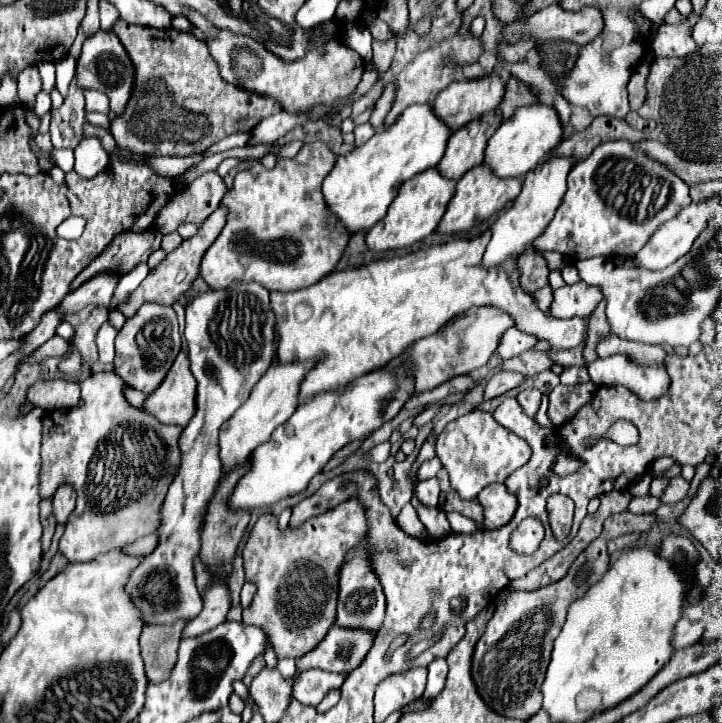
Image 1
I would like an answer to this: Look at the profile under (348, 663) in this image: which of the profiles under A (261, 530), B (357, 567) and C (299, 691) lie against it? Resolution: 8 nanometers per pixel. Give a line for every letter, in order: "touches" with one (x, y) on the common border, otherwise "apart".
A: touches (315, 645)
B: touches (353, 629)
C: touches (321, 668)

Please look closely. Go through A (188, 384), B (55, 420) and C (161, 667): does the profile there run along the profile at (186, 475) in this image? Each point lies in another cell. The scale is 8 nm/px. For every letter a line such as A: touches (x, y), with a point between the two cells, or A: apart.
A: touches (195, 388)
B: touches (171, 481)
C: touches (165, 624)

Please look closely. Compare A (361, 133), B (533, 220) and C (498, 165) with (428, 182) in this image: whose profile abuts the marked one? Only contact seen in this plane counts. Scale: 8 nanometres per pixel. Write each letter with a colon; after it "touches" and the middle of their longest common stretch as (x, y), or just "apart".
A: apart
B: apart
C: apart

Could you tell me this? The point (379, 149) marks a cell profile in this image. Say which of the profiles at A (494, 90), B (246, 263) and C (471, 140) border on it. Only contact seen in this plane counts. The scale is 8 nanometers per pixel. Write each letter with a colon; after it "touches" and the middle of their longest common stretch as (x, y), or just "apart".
A: touches (440, 118)
B: touches (322, 182)
C: touches (444, 148)

